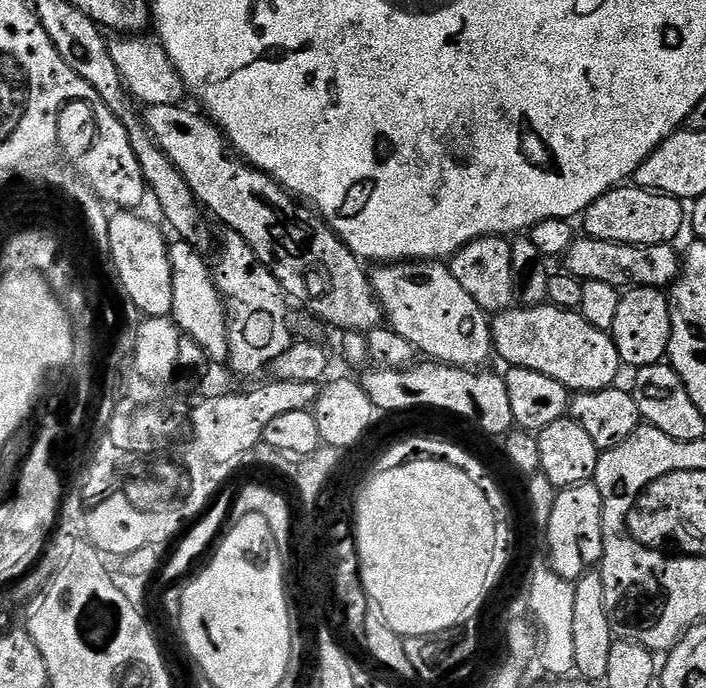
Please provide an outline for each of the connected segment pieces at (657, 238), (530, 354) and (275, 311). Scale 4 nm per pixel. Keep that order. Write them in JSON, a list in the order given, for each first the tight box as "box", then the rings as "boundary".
[{"box":[582,186,686,244],"boundary":[[[621,186],[612,188],[602,194],[582,214],[584,220],[583,235],[593,236],[599,240],[609,240],[619,244],[672,244],[675,236],[686,228],[686,208],[674,196],[666,196],[663,192],[648,192],[645,188]]]},{"box":[491,302,622,392],"boundary":[[[547,302],[532,307],[513,306],[497,312],[491,317],[492,347],[495,355],[505,360],[505,365],[538,370],[538,374],[546,374],[546,378],[554,378],[554,382],[562,382],[562,386],[578,392],[597,392],[603,388],[611,388],[617,383],[616,375],[622,371],[620,355],[611,335],[586,322],[579,311],[566,308],[555,308]]]},{"box":[214,231,294,376],"boundary":[[[234,231],[227,235],[225,252],[214,266],[214,279],[228,313],[228,366],[250,376],[277,360],[293,343],[294,336],[290,334],[287,299],[280,283],[240,235]]]}]

